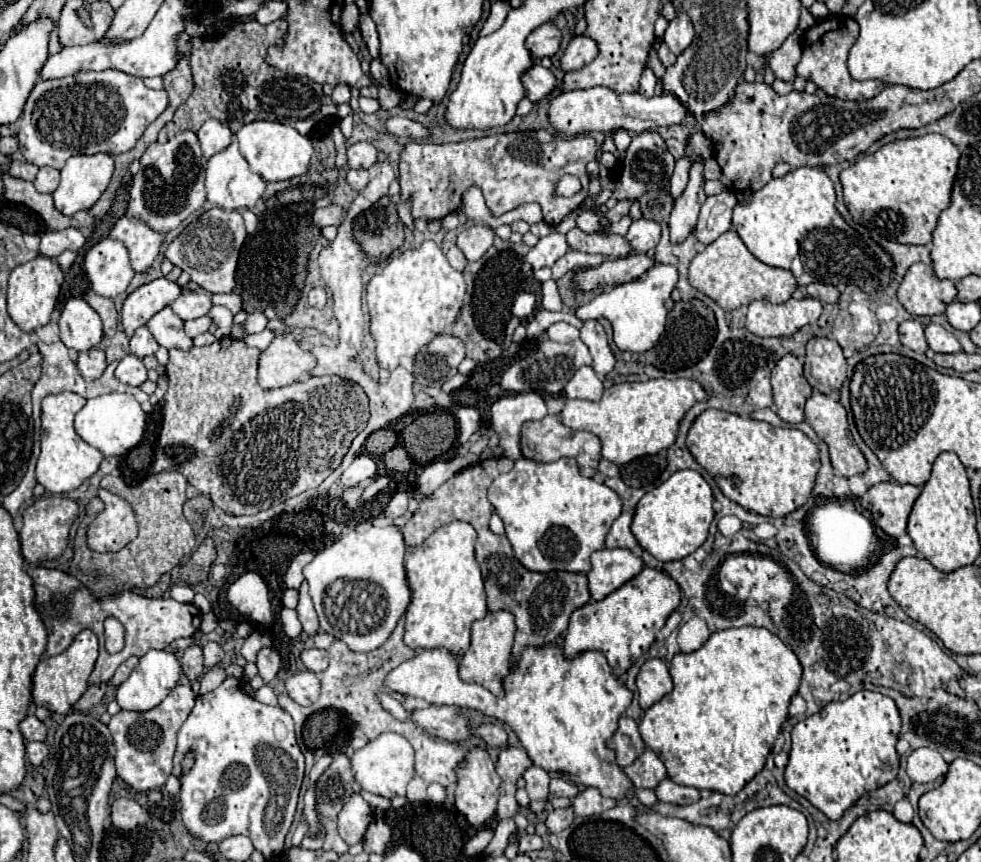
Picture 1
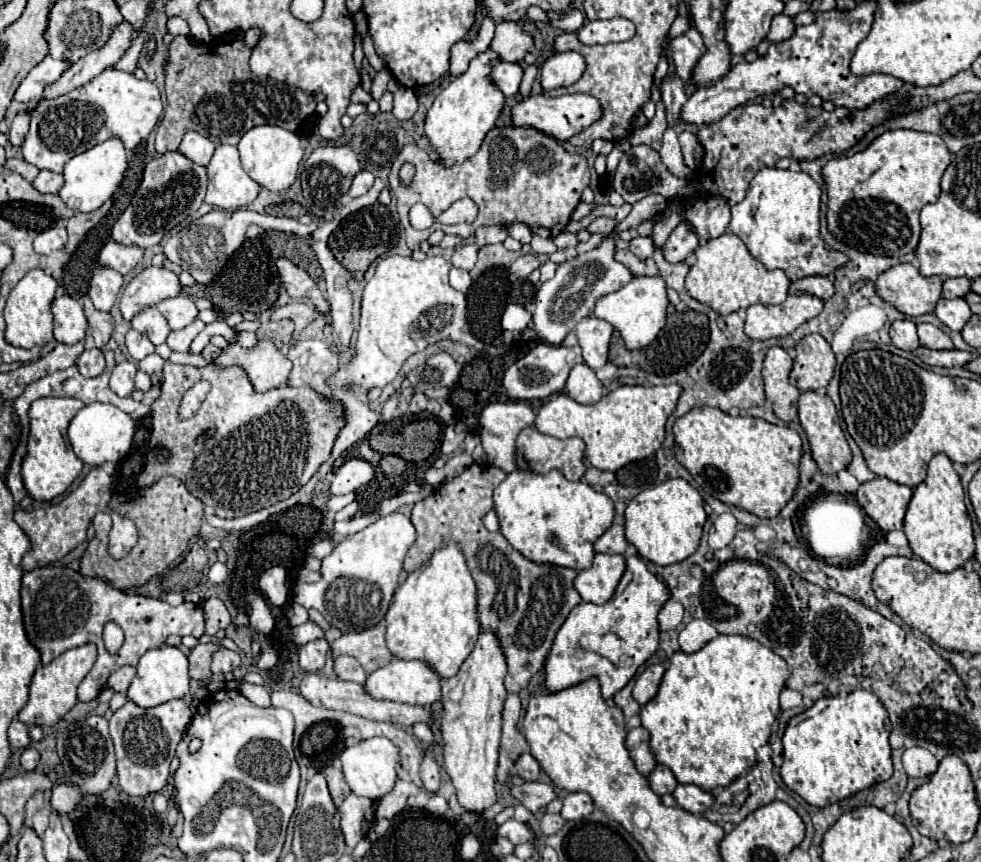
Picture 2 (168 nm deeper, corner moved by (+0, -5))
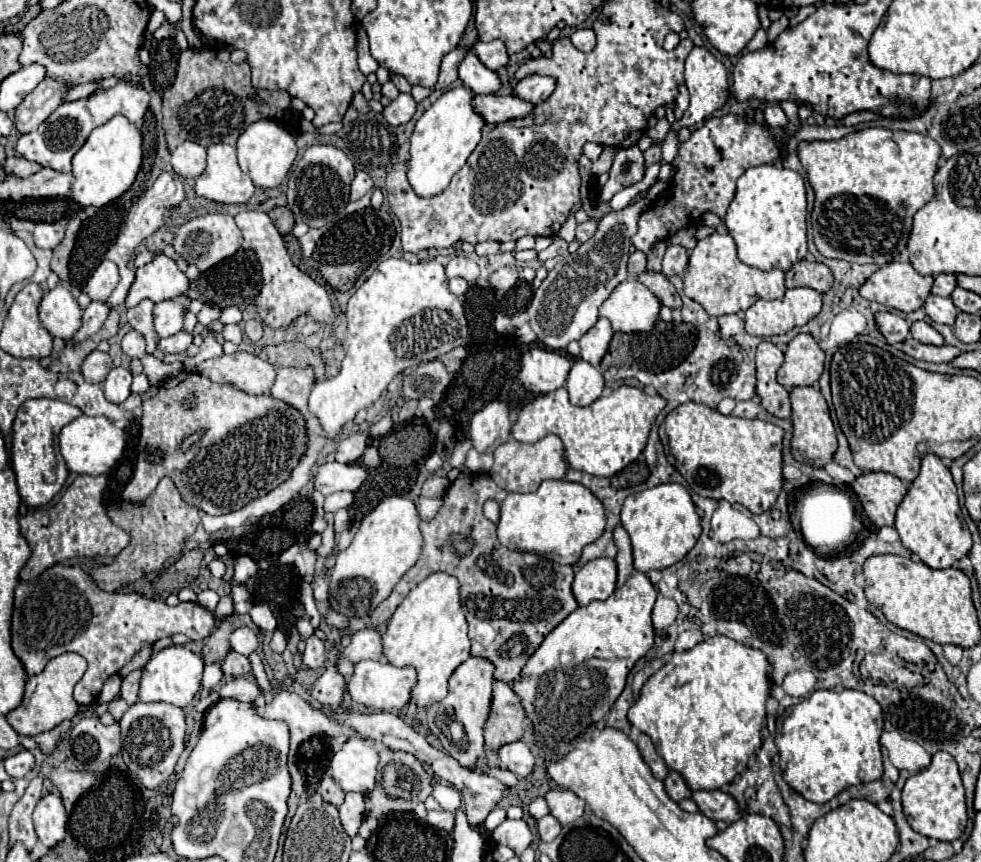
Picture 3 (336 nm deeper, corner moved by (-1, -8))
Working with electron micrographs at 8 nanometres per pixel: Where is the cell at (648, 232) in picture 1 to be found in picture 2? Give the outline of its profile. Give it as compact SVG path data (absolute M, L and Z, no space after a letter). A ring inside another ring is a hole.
M648 236L648 238L634 238L634 240L630 242L630 252L632 252L634 256L638 256L640 260L650 258L650 256L654 254L654 244L650 242L650 236Z

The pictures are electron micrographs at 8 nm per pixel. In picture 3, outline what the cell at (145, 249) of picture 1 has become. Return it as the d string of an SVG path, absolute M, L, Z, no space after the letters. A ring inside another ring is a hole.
M103 259L101 265L91 275L91 279L87 281L85 293L91 299L105 301L113 293L113 289L117 287L117 283L119 283L119 269L117 269L117 265L113 261L109 261L109 259Z

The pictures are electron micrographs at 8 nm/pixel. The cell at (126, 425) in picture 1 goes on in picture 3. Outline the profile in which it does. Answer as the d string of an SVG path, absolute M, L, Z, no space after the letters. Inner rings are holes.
M81 415L69 425L65 425L59 433L59 449L61 455L73 473L87 473L87 475L107 475L113 465L123 457L125 451L125 431L117 429L107 417L89 417Z

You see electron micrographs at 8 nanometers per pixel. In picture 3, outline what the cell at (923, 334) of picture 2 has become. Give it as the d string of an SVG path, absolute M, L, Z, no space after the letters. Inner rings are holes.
M915 321L911 325L911 335L913 339L917 339L919 343L927 343L927 345L943 345L943 337L941 333L937 333L929 323L925 321Z

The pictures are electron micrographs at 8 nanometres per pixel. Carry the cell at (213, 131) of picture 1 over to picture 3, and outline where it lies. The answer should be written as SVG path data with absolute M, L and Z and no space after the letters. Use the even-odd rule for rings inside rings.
M185 141L171 153L171 167L177 175L197 179L207 165L207 151L195 141Z

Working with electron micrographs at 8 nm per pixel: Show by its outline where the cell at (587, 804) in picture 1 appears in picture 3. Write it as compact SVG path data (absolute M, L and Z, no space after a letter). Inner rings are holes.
M551 789L545 795L551 815L559 819L561 825L573 823L575 819L579 819L585 811L585 801L579 799L575 793L567 791L567 789Z

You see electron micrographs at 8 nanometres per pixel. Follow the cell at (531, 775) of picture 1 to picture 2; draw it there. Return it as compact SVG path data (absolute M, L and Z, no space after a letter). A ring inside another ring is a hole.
M522 752L518 756L518 760L514 762L514 770L512 772L520 774L524 780L536 780L538 774L540 774L540 768L538 768L536 758L530 752Z

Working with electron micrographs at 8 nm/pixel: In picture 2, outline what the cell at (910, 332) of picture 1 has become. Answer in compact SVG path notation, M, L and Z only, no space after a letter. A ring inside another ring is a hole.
M896 320L890 326L890 338L892 344L900 350L916 350L920 346L916 324L912 320Z

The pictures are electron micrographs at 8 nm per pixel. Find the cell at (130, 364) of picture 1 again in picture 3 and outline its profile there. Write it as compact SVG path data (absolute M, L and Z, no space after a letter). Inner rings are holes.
M115 367L103 381L105 397L111 403L123 403L131 395L131 371L125 367Z

